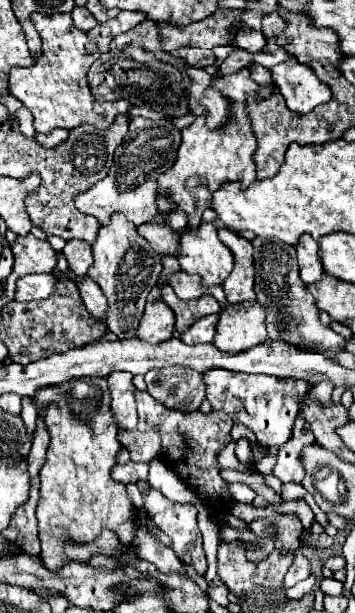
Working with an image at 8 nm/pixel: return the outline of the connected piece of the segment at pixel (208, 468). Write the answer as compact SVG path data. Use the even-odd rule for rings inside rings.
M136 391L136 405L138 405L138 429L148 431L150 427L158 427L162 437L162 455L170 463L174 471L178 471L186 483L202 497L204 501L226 503L230 501L228 483L220 477L220 467L216 463L218 451L232 441L228 427L232 427L232 417L222 411L194 411L194 413L178 413L178 409L166 409L160 401L154 401L150 393Z

